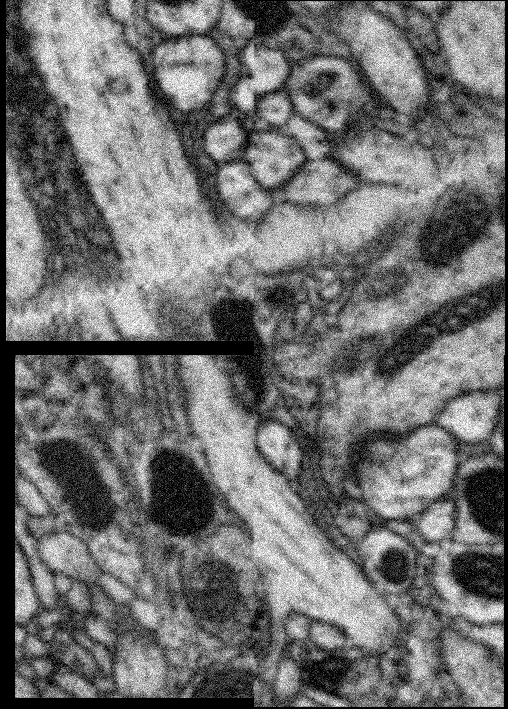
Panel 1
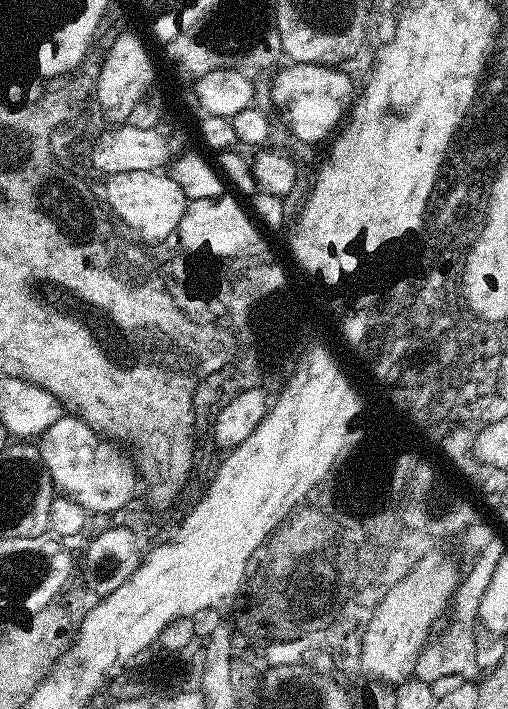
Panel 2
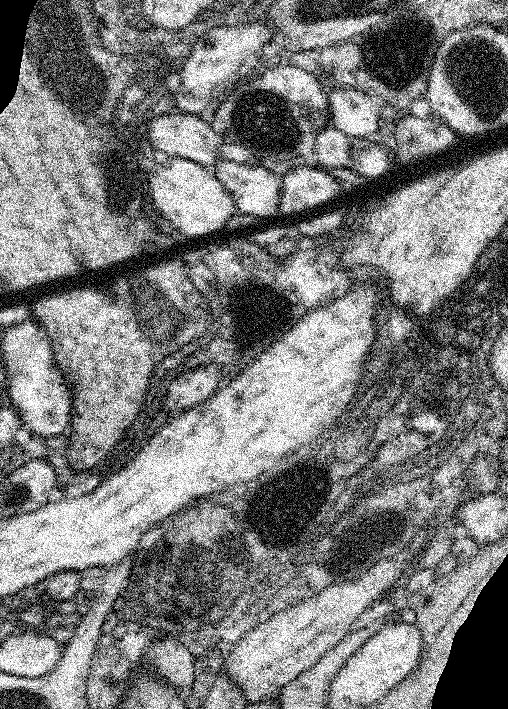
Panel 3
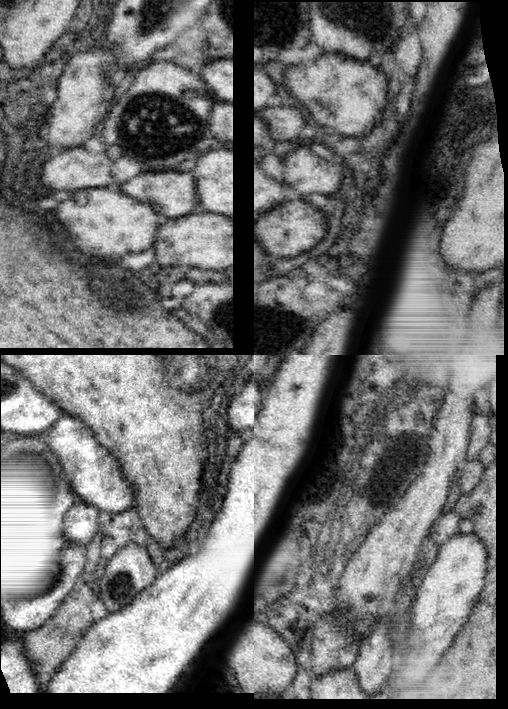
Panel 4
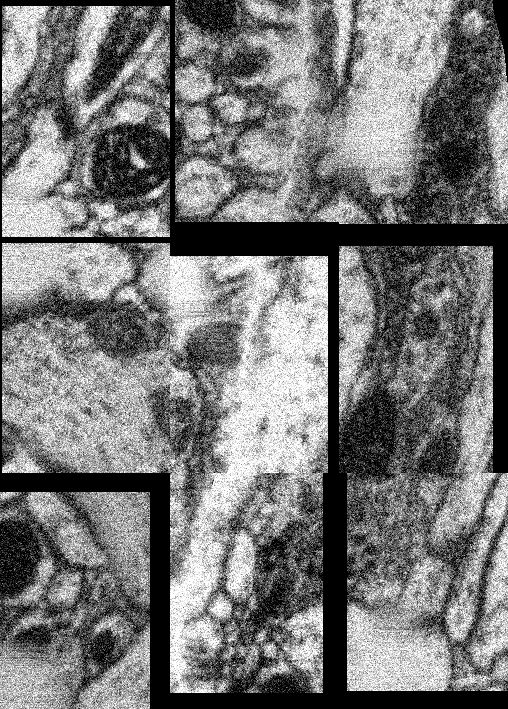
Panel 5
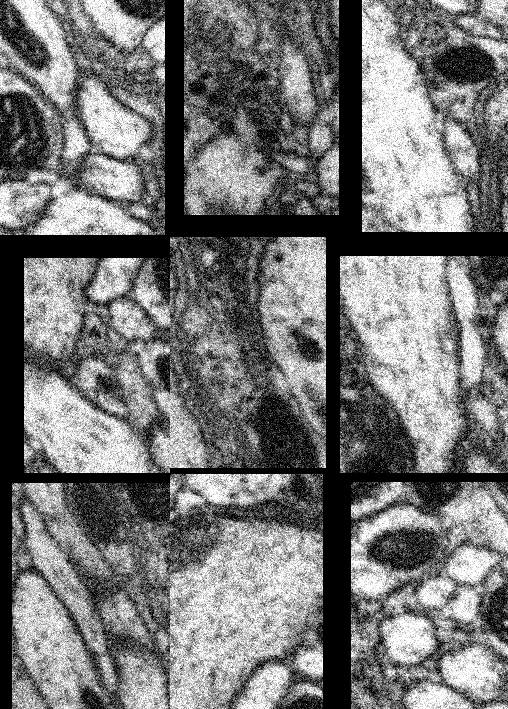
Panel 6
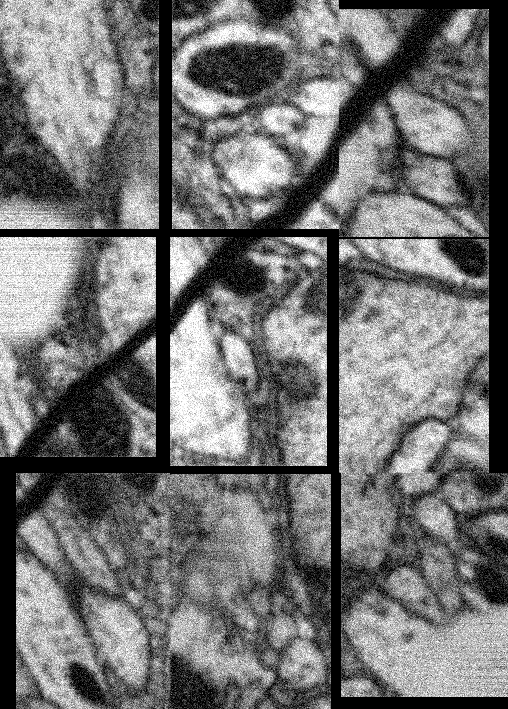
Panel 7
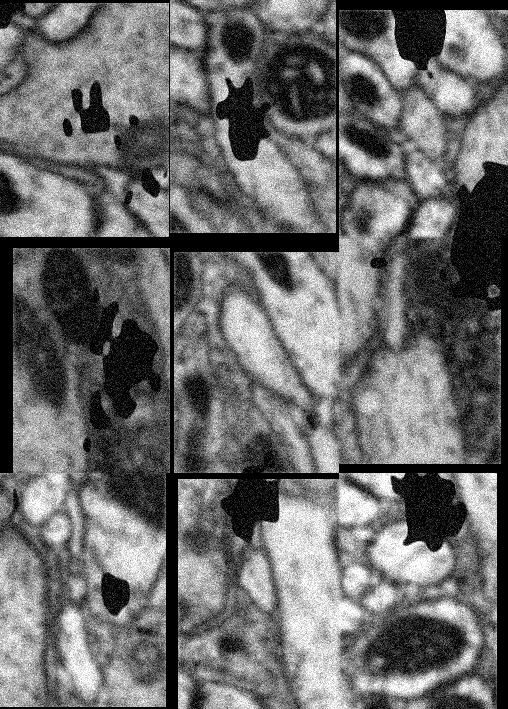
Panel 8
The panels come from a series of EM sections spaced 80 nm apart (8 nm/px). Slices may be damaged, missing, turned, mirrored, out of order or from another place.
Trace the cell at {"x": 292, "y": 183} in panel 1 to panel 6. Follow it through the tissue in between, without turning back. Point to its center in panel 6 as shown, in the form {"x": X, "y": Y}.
{"x": 13, "y": 204}

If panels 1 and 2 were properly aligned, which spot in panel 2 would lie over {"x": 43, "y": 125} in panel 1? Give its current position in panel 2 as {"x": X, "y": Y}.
{"x": 464, "y": 154}

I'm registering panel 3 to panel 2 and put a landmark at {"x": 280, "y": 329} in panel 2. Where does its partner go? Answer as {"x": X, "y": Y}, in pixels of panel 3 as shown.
{"x": 252, "y": 334}

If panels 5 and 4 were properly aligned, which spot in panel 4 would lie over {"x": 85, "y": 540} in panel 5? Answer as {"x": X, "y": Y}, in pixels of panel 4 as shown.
{"x": 106, "y": 480}

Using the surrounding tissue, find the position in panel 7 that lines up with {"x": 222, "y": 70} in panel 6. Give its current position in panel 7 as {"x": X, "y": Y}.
{"x": 185, "y": 552}

